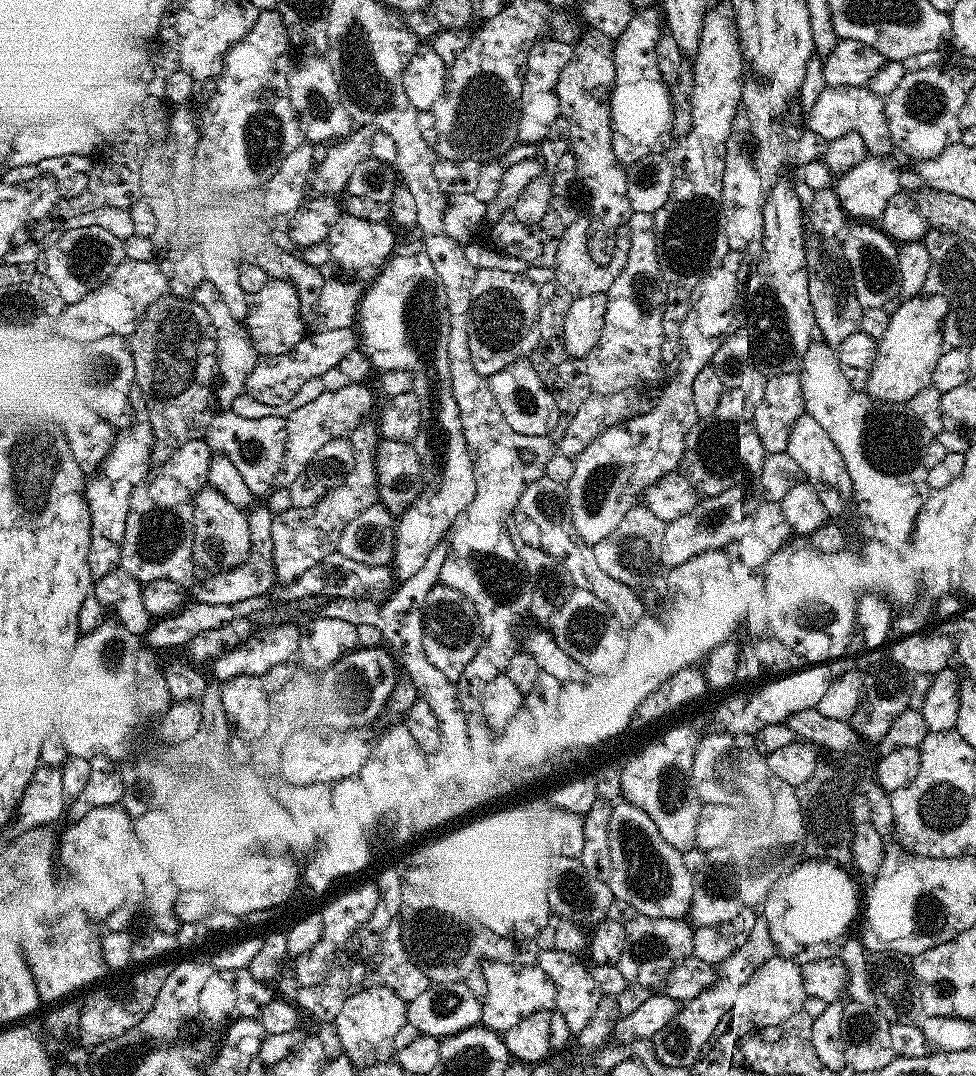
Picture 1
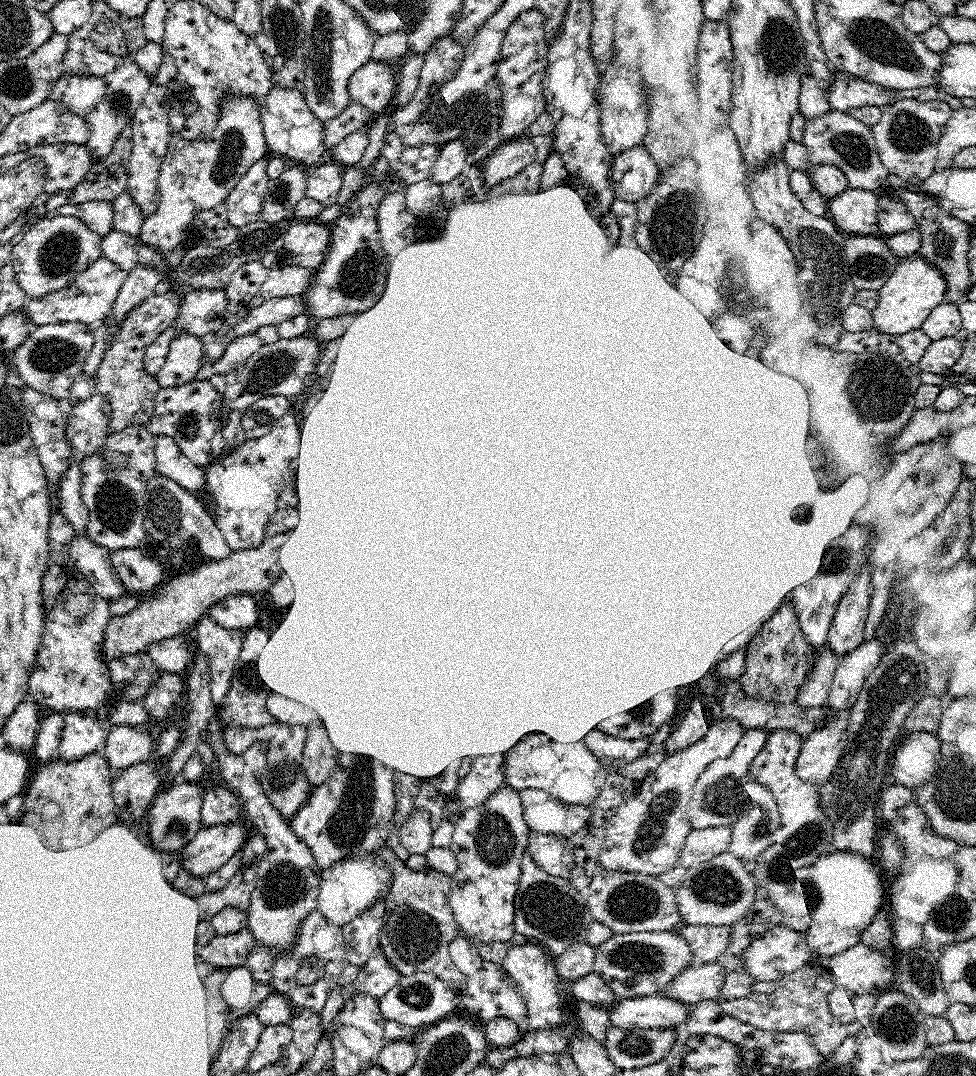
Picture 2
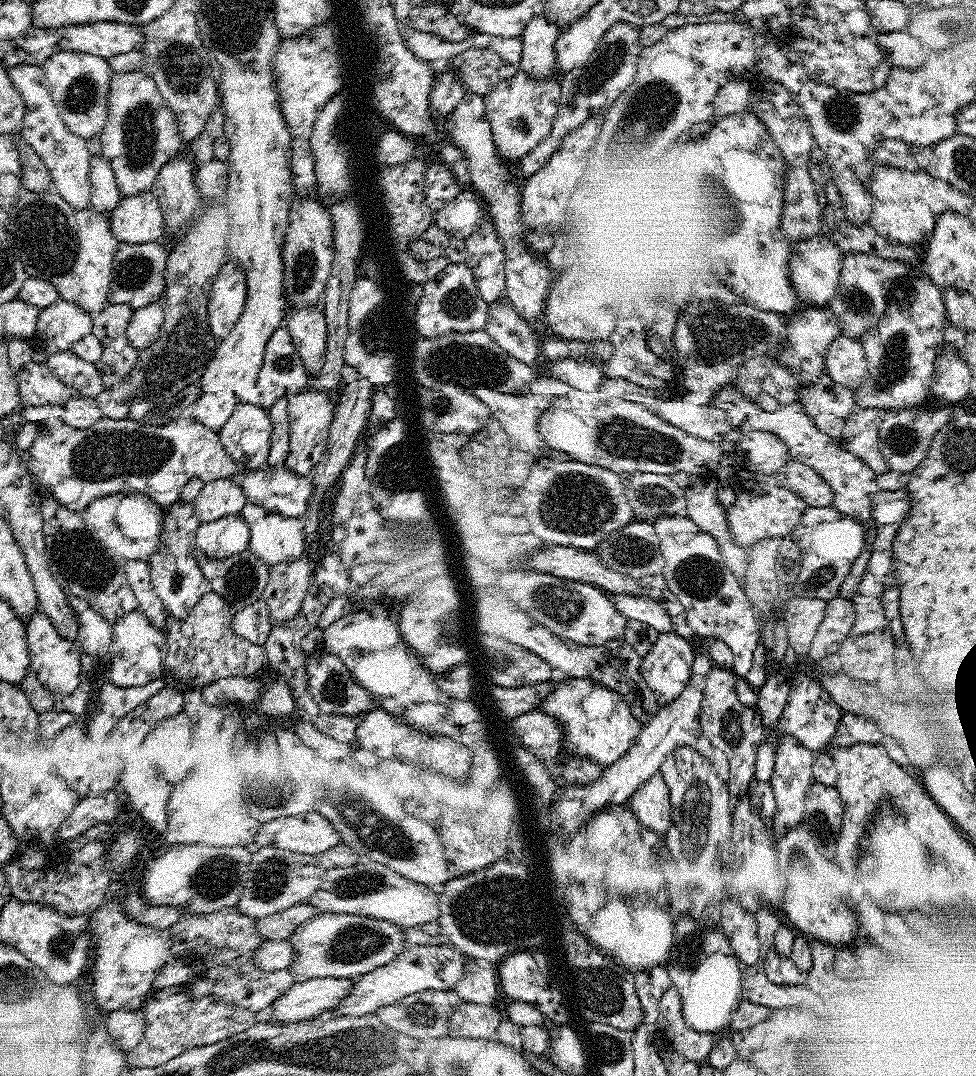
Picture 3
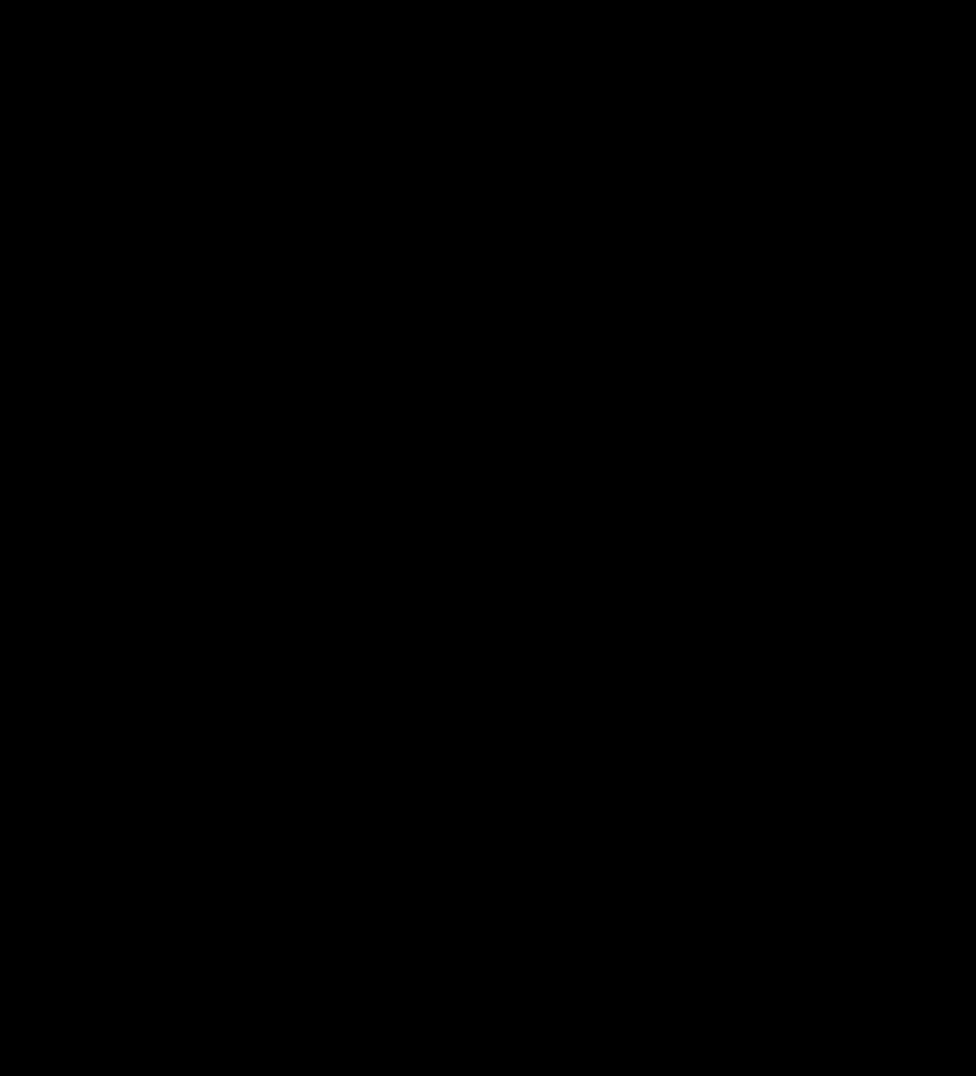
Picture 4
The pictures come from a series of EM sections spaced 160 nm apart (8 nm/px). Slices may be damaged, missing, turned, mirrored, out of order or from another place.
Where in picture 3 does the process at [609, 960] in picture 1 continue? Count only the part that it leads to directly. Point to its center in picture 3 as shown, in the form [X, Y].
[481, 987]

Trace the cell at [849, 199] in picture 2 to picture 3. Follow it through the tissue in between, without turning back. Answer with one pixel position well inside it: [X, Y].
[138, 219]

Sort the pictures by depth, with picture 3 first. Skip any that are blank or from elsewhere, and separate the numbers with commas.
3, 2, 1

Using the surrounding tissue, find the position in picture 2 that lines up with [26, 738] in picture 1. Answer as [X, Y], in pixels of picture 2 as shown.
[11, 700]

